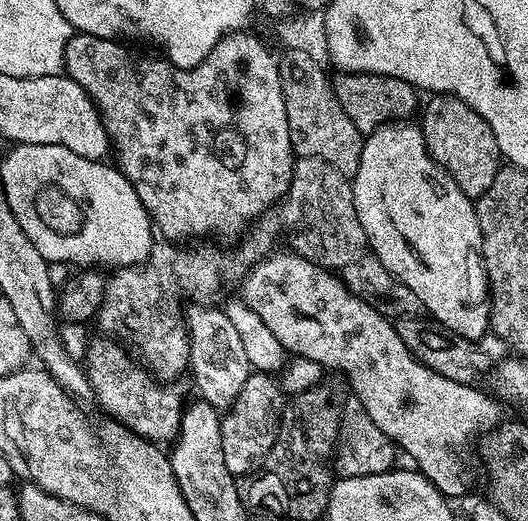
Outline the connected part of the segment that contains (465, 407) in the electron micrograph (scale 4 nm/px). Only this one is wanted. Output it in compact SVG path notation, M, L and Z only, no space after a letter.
M297 252L278 253L271 253L257 262L241 281L242 302L264 320L265 327L291 355L306 357L327 371L339 370L349 393L359 398L364 404L364 412L372 416L372 424L376 424L376 428L380 428L380 432L384 432L401 453L403 450L414 461L411 463L418 471L432 480L447 499L455 500L468 493L474 486L476 447L480 439L504 418L499 399L485 389L477 390L477 385L448 380L448 376L440 376L440 372L432 372L432 368L417 362L412 352L404 348L404 340L400 340L394 322L354 295L335 271L318 266Z

